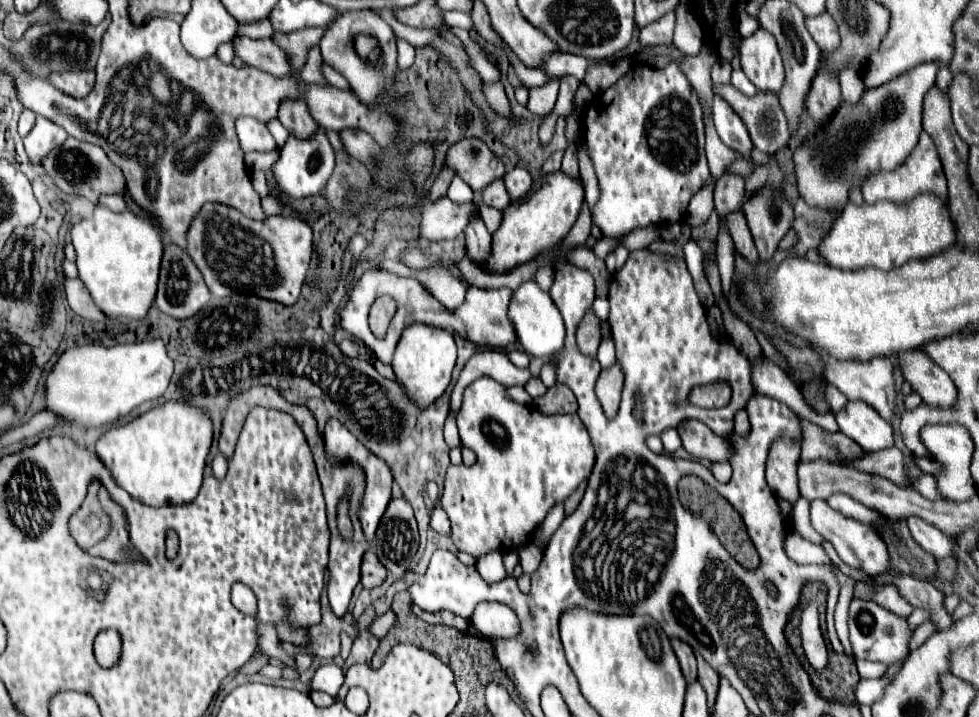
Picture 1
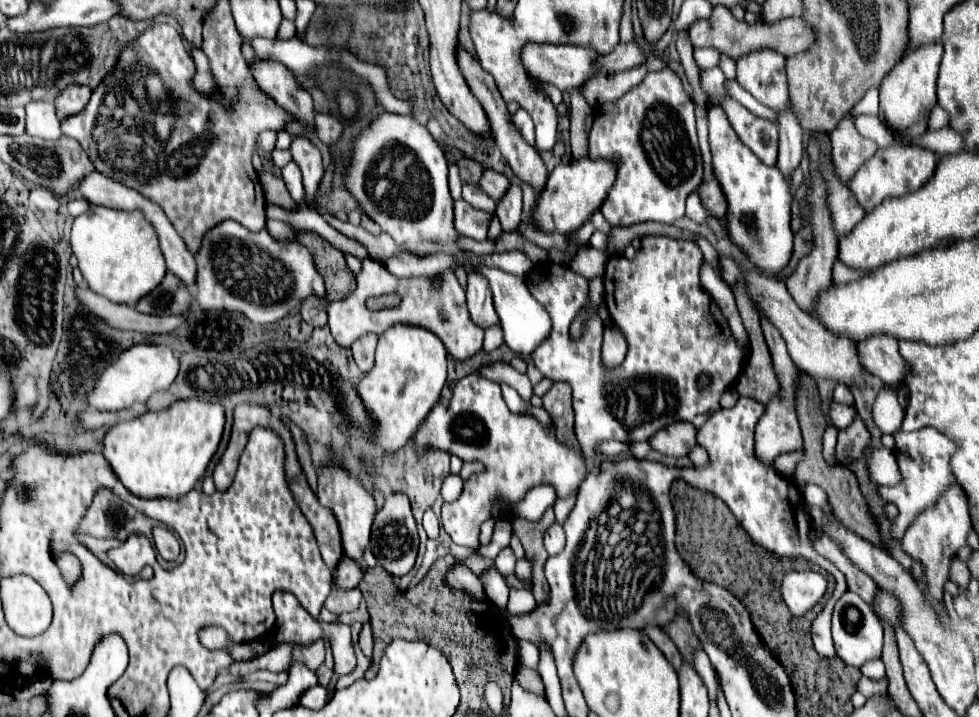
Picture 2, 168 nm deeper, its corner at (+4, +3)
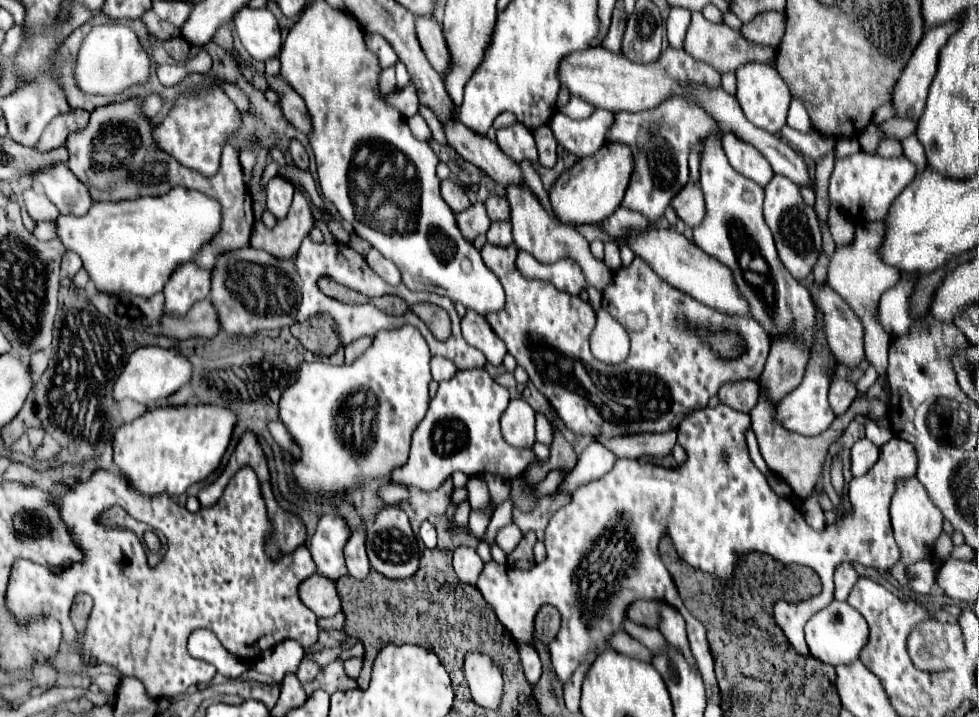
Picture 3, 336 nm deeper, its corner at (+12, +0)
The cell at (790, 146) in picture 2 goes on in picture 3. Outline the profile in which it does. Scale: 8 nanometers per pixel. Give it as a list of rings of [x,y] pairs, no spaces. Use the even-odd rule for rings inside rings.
[[[774,174],[772,180],[768,182],[766,200],[764,200],[764,218],[774,234],[774,242],[776,242],[782,264],[788,268],[788,272],[796,280],[806,278],[822,250],[820,226],[818,226],[818,216],[816,216],[814,208],[802,200],[798,186],[792,180],[788,180],[786,176]]]

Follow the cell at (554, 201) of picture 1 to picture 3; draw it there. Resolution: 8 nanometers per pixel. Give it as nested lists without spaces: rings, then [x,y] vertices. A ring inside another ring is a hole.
[[[604,144],[594,156],[578,160],[572,168],[560,174],[550,188],[550,204],[558,222],[568,226],[596,224],[608,218],[622,202],[628,178],[632,174],[632,154],[624,144]]]

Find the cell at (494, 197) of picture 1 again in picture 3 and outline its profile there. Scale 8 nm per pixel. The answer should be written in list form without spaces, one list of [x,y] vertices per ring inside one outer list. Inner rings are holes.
[[[444,180],[442,182],[442,196],[454,212],[462,212],[464,208],[470,206],[470,200],[468,200],[466,192],[460,188],[460,184],[456,180]]]

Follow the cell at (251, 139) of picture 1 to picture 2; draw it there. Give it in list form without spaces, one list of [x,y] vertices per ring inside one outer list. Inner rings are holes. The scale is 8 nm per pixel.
[[[262,131],[258,135],[258,147],[262,147],[264,151],[274,151],[276,145],[276,131]]]

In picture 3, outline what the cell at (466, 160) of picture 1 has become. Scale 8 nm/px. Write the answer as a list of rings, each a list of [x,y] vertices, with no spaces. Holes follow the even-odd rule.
[[[488,196],[486,202],[484,202],[484,206],[486,206],[488,216],[492,220],[508,220],[510,218],[510,206],[508,206],[508,200],[506,198]]]

